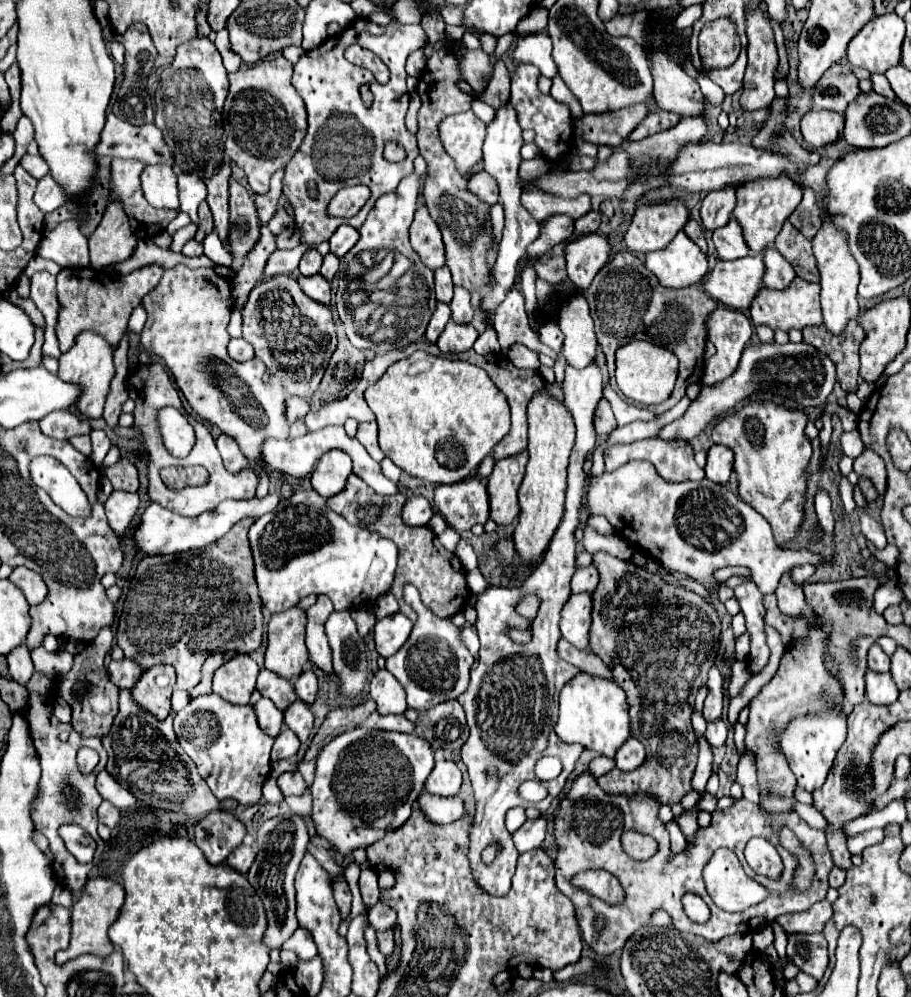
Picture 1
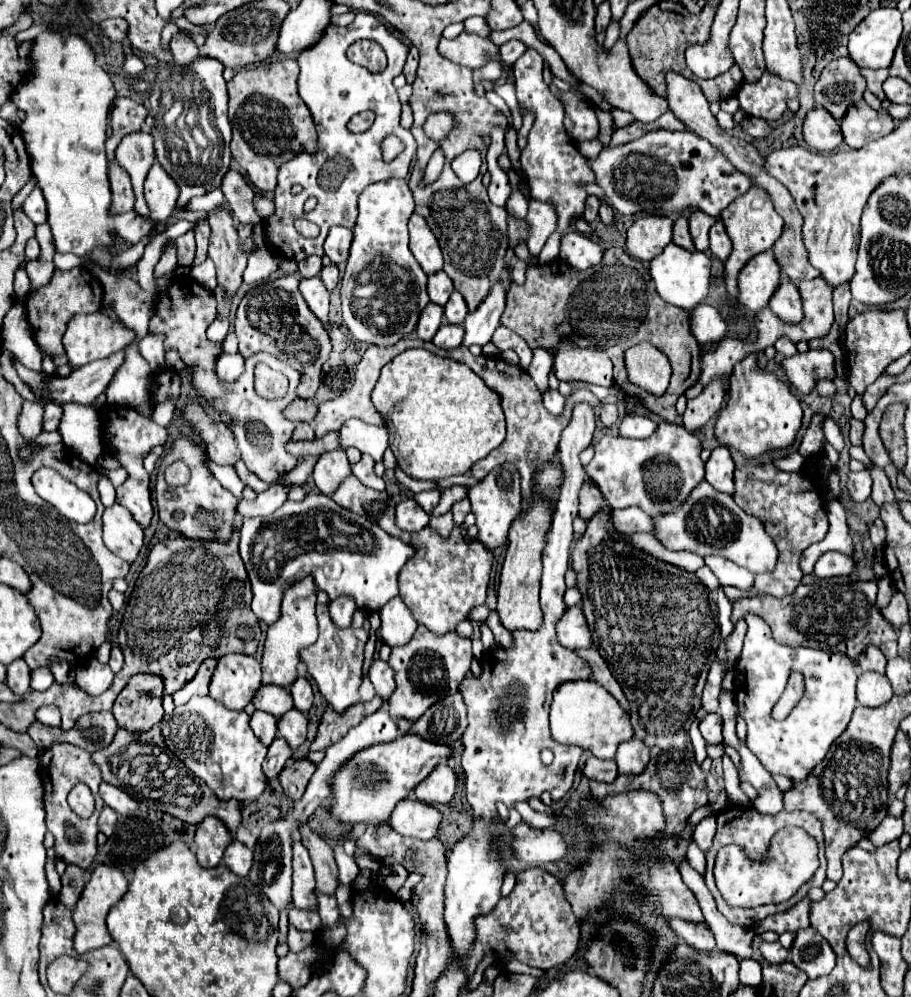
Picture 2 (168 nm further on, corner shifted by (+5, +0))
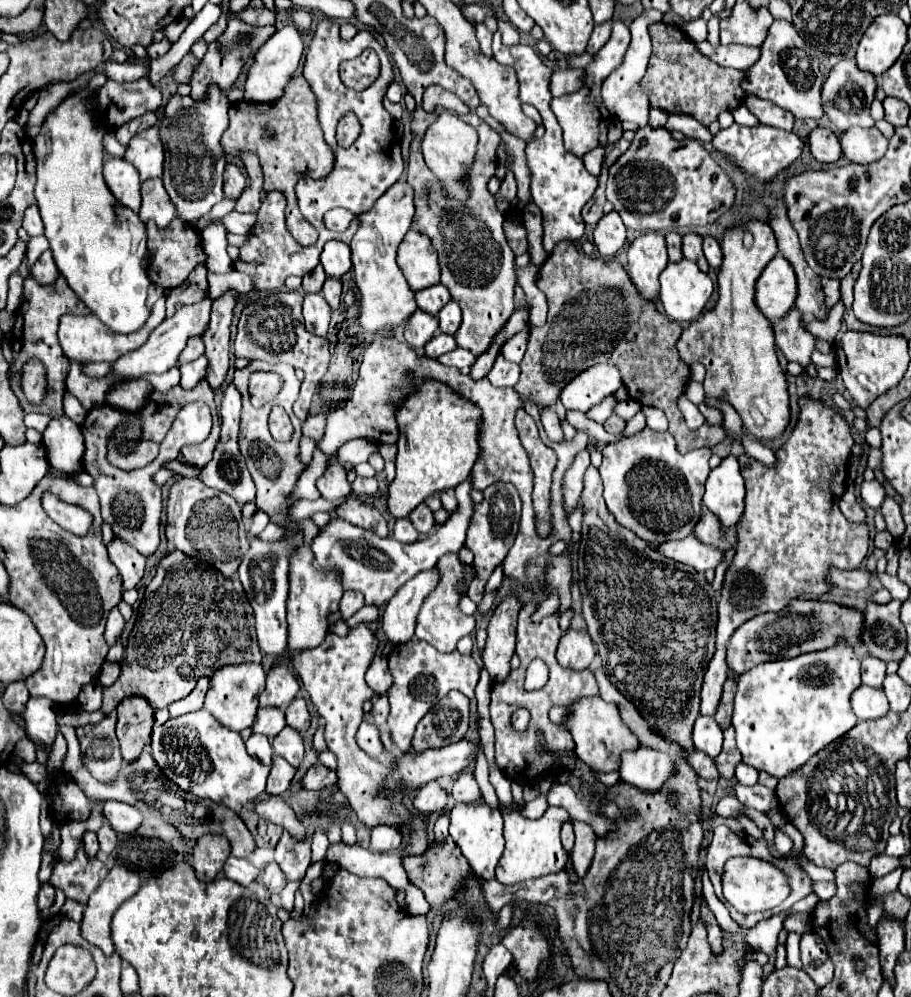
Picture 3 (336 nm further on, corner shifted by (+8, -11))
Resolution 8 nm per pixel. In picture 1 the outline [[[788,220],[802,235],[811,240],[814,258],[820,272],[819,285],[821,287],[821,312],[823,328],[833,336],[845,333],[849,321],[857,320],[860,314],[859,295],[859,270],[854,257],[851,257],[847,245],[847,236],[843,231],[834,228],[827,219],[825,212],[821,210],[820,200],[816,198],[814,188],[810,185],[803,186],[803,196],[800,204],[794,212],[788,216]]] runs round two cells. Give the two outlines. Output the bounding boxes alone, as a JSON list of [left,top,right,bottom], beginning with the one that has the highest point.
[[788,185,822,240],[812,212,860,336]]

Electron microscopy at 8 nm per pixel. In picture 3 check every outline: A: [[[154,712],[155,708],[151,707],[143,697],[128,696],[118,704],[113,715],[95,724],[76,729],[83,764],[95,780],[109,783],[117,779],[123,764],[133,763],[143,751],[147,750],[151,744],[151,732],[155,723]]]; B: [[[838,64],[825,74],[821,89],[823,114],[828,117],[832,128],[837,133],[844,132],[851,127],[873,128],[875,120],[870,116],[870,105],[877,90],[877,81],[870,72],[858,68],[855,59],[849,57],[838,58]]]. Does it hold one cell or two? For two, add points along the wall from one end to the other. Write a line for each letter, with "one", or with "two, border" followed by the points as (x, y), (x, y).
A: two, border (114, 713), (116, 716), (114, 733), (122, 759), (125, 762)
B: one

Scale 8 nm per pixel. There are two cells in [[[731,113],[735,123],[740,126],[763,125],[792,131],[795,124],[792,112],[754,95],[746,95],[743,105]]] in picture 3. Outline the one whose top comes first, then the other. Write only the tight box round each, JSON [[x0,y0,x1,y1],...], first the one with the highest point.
[[743,95,795,131],[732,105,759,126]]

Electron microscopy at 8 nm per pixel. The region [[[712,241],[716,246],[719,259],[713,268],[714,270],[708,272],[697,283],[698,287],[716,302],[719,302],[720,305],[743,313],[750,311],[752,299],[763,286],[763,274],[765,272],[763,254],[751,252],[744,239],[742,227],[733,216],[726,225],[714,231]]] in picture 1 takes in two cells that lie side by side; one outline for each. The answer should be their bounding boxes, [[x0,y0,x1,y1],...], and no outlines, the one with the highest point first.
[[712,216,751,260],[697,253,763,313]]

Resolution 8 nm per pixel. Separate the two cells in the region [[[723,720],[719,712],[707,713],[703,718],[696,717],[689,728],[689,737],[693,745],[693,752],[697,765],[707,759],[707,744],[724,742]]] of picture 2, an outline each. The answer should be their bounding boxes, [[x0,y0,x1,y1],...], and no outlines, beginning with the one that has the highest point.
[[699,712,724,744],[689,717,707,766]]

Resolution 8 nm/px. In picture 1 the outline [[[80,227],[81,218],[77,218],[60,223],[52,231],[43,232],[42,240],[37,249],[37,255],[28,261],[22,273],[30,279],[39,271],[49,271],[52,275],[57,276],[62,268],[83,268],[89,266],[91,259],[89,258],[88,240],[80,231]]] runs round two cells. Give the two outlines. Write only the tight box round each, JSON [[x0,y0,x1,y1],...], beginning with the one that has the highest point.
[[37,218,90,268],[22,255,62,279]]

